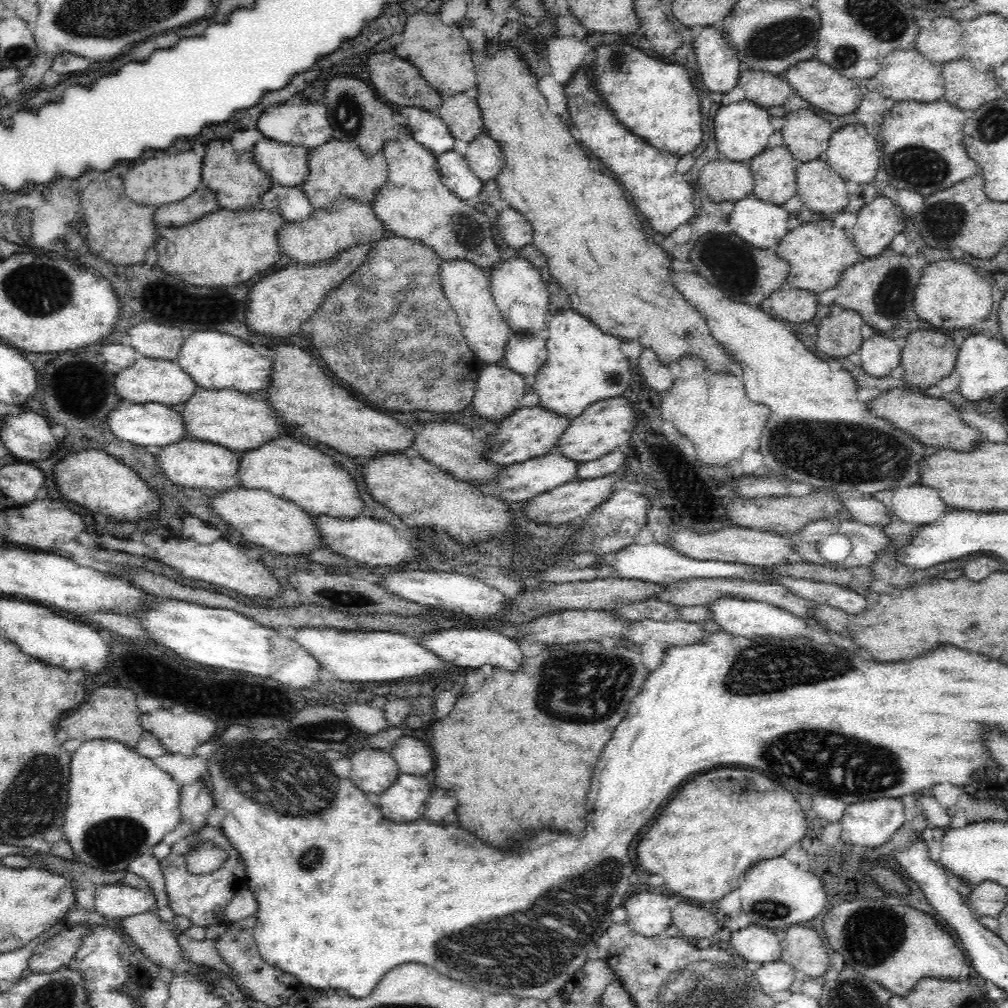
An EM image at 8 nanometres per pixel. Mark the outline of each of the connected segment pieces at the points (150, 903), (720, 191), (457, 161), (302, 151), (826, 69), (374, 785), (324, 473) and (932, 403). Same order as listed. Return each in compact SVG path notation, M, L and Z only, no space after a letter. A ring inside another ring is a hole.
M124 884L97 887L94 908L98 914L117 921L156 910L151 888L131 888Z
M720 158L702 166L698 181L712 202L736 202L750 196L754 179L748 163Z
M446 151L436 156L443 185L462 201L479 197L483 181L472 172L464 155L456 151Z
M263 137L252 150L252 158L278 185L298 186L308 176L308 147L283 144Z
M817 58L792 65L781 77L789 83L800 98L836 116L852 114L860 106L861 92L859 87L856 88L858 81L849 79L827 64L822 64Z
M362 748L350 756L352 784L364 794L380 794L399 776L397 762L385 749Z
M279 437L240 452L237 478L242 487L270 491L274 496L296 503L313 518L322 513L332 517L360 516L364 501L358 496L358 488L350 473L322 450L292 440Z
M899 385L878 398L869 402L871 412L884 421L891 422L896 428L906 428L905 432L912 434L912 438L928 447L950 448L958 452L978 450L978 446L986 440L984 433L976 426L965 422L965 418L958 418L958 410L940 398L924 398L918 394L912 394L908 385Z

